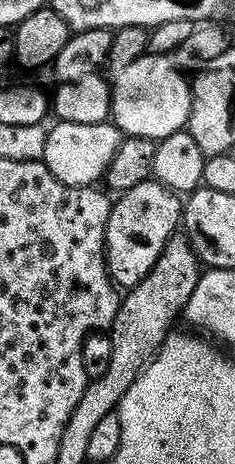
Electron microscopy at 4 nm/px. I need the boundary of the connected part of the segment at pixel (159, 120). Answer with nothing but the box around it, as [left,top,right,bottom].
[110,62,192,140]

